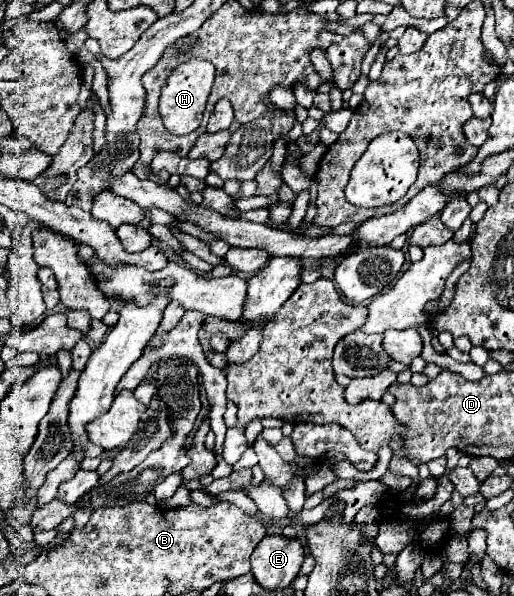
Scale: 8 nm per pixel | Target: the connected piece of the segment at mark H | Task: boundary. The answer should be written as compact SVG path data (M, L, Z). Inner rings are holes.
M193 57L193 59L185 61L173 69L173 73L169 75L169 79L161 91L161 103L159 103L159 113L161 113L163 123L165 123L169 133L187 135L201 125L203 111L205 111L213 81L215 81L215 69L205 59Z

